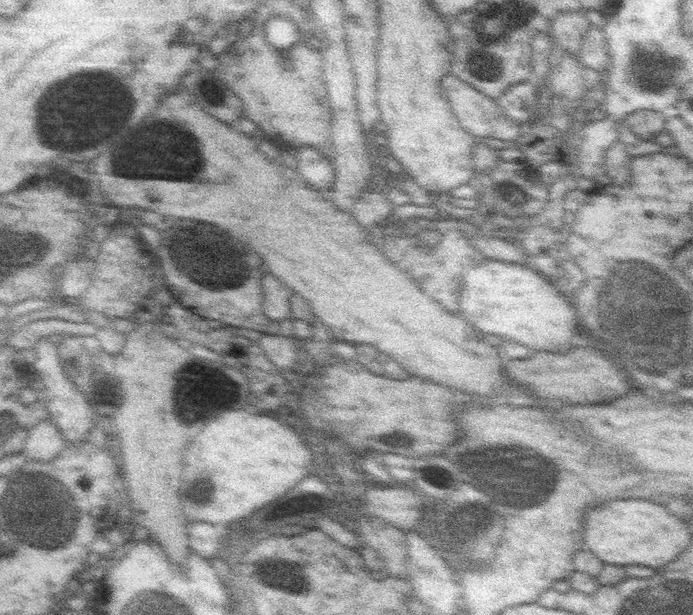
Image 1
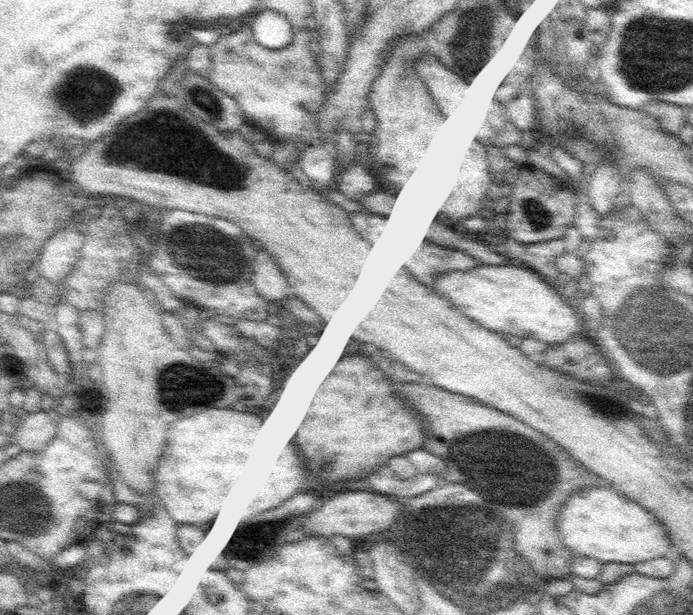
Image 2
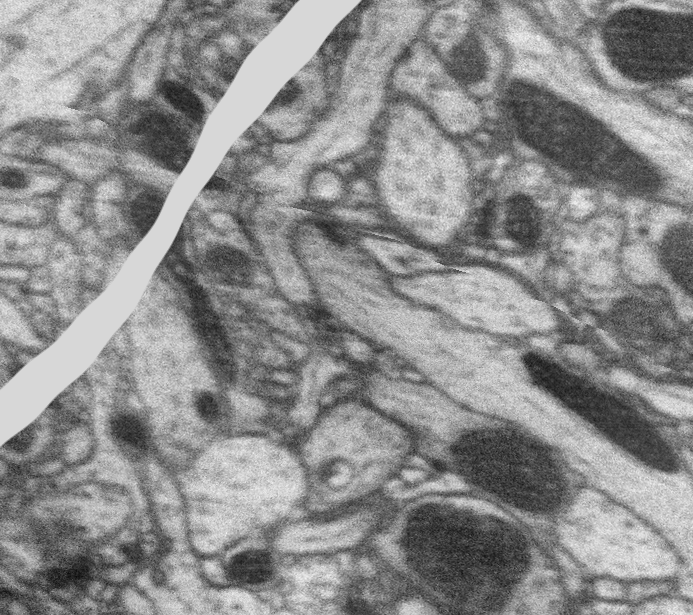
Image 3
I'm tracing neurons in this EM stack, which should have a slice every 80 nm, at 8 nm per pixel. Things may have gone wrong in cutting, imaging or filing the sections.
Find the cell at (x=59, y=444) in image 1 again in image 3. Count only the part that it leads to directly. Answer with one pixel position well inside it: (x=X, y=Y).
(x=76, y=446)

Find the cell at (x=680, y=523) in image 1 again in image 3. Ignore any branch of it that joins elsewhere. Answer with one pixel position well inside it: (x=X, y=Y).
(x=608, y=541)

